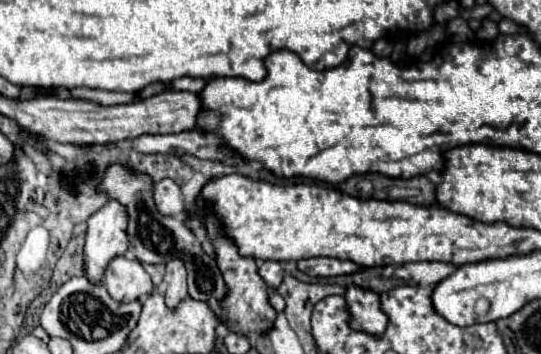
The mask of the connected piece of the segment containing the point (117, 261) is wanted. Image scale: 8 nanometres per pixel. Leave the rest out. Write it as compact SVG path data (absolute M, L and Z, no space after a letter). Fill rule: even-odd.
M124 255L114 257L104 271L104 287L116 301L136 301L152 293L154 285L140 261Z

